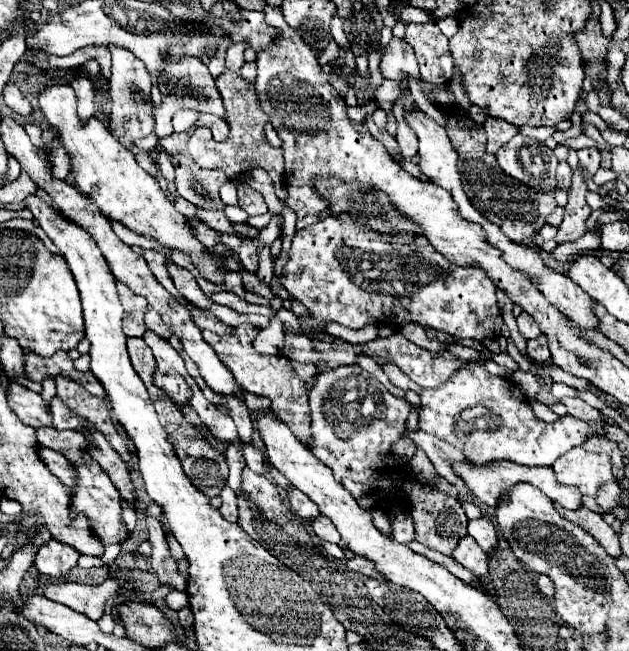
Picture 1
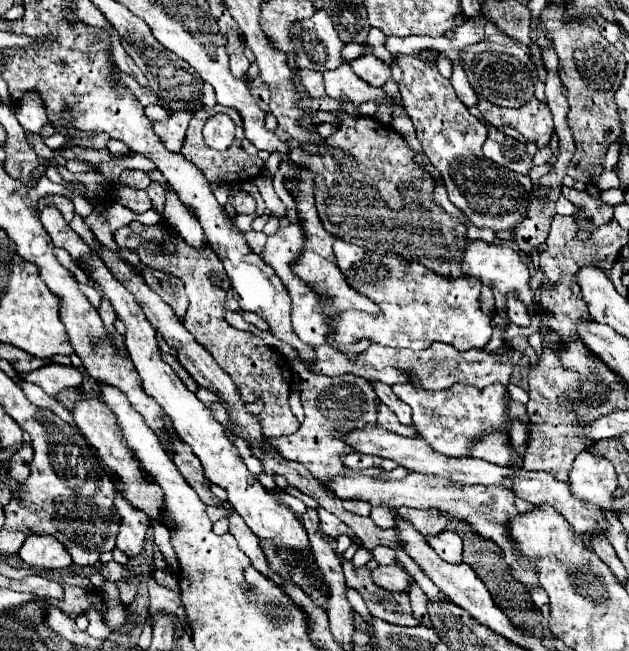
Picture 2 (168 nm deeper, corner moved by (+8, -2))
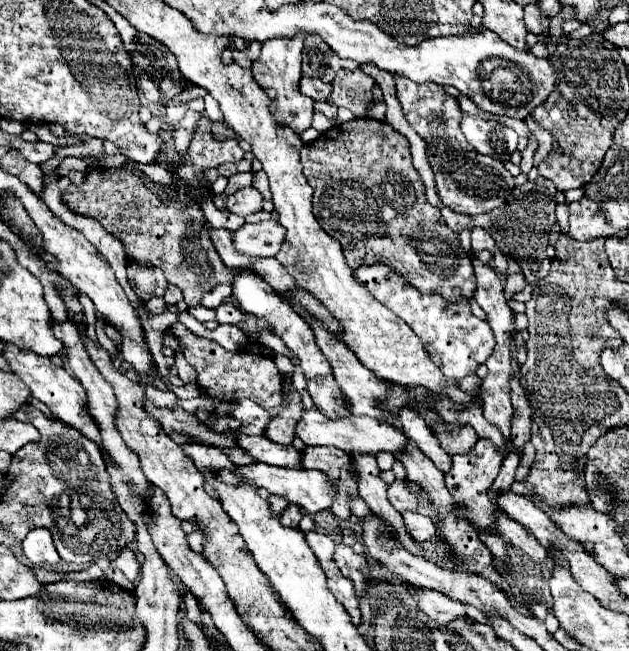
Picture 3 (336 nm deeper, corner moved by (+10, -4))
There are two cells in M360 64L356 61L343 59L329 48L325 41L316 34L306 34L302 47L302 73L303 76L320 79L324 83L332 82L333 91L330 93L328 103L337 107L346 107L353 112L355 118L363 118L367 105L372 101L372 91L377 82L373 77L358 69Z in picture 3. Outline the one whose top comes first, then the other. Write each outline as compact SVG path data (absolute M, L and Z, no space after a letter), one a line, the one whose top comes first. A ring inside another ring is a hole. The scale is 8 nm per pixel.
M306 34L302 47L303 76L330 83L340 69L354 70L359 67L360 64L356 61L337 56L321 37L316 34Z
M340 69L332 80L333 91L328 103L346 107L355 118L363 118L367 105L372 101L372 91L377 82L361 69Z

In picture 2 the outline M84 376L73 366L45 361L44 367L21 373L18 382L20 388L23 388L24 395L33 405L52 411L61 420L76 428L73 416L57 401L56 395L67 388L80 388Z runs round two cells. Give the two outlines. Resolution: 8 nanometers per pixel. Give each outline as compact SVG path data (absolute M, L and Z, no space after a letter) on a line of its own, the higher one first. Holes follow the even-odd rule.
M45 361L44 367L40 369L19 375L22 380L38 385L52 397L56 397L56 395L67 388L80 388L84 376L78 368L57 365L48 361Z
M18 377L18 382L20 388L23 388L24 395L27 396L27 399L29 399L33 405L52 411L52 413L55 413L61 420L69 423L71 427L76 428L73 416L71 416L69 410L65 409L65 407L57 401L56 397L52 397L52 395L45 393L38 385L22 380L21 377Z

